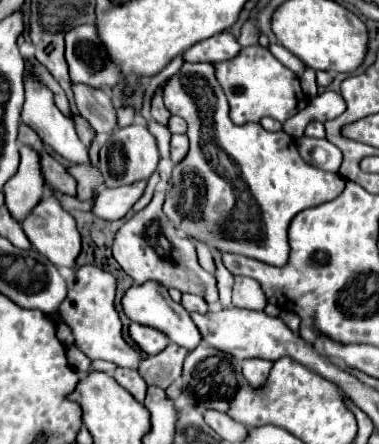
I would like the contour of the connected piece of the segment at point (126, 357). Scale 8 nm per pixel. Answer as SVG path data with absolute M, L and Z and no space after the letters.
M81 266L75 270L75 276L67 280L67 286L67 300L61 304L59 314L73 330L75 346L91 360L107 360L121 368L137 370L139 362L143 360L143 354L141 350L129 346L123 338L121 318L115 310L115 276L97 266Z

